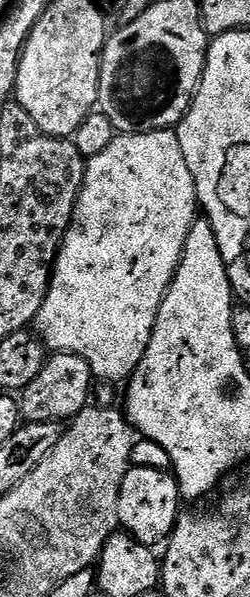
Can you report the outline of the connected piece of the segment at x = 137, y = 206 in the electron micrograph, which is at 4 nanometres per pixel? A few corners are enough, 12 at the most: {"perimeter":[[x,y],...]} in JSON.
{"perimeter":[[174,130],[116,134],[33,324],[130,380],[195,224]]}

